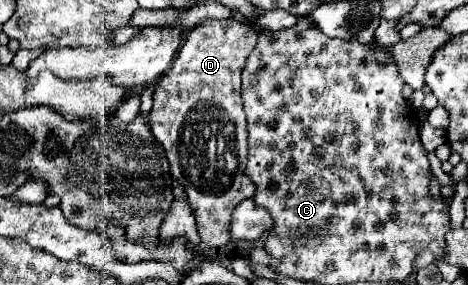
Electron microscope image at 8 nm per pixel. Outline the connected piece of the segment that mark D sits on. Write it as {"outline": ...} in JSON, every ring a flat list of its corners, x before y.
{"outline":[[205,21,187,33,185,45,181,47,173,67,157,83,153,95,153,109,149,113,149,127,155,139,163,145,169,159,171,175,183,185,187,199,197,219,197,231,205,247,225,247,229,237,229,221,233,209,253,197,255,185,245,175,247,161,247,129,245,111,241,101,241,71,245,69,249,51,257,43,257,31,241,21]]}

